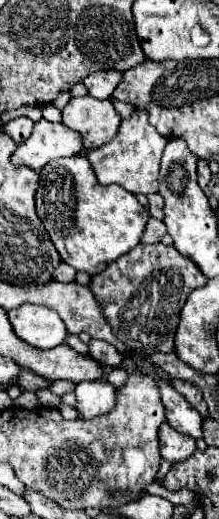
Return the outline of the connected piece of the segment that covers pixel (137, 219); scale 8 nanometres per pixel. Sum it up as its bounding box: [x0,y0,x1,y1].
[35,156,149,276]

